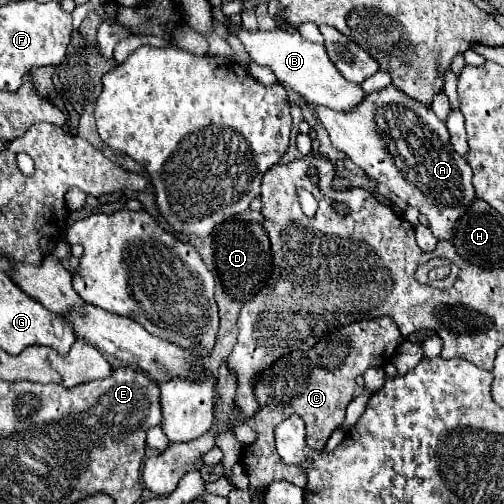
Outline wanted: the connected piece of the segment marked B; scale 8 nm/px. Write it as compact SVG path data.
M234 28L232 32L236 32L240 36L242 44L250 52L252 62L256 62L260 66L270 66L274 70L278 82L284 84L286 88L294 90L296 94L300 94L308 104L326 106L326 108L336 110L336 112L350 112L358 104L364 102L364 98L366 98L364 90L358 84L348 82L338 72L338 68L330 62L326 48L322 44L308 42L300 34L288 34L282 30L246 32L242 28Z

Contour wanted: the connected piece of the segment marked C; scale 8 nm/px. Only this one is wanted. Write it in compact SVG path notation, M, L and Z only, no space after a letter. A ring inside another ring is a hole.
M374 318L368 322L356 322L352 326L342 326L338 330L334 330L332 334L326 334L324 338L320 338L320 342L316 346L312 346L306 352L290 352L288 356L276 360L270 368L266 368L264 372L258 374L256 382L252 384L254 388L254 396L258 402L258 412L252 418L244 418L244 424L250 426L256 432L256 440L248 446L242 448L242 460L244 462L244 470L246 476L250 478L250 486L256 488L258 492L266 492L266 488L276 482L276 480L284 480L290 484L296 484L298 488L306 486L306 472L300 466L286 466L282 464L282 458L276 454L276 446L274 446L274 428L284 420L290 418L292 414L298 414L304 424L306 424L306 442L310 448L324 448L326 440L330 438L330 434L342 426L344 416L346 416L346 406L348 402L354 398L354 390L356 390L356 376L362 376L368 368L374 366L384 366L392 354L396 352L396 348L402 344L400 332L396 330L396 326L392 326L392 322L388 322L388 318Z

